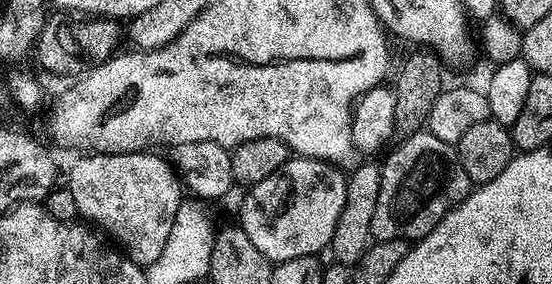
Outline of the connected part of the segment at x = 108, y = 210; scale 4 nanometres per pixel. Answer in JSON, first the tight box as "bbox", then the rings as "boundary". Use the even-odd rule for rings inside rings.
{"bbox":[65,151,183,268],"boundary":[[[137,151],[127,154],[86,154],[72,166],[69,180],[65,182],[78,208],[78,215],[82,219],[87,218],[86,221],[93,220],[99,224],[104,233],[109,232],[119,242],[117,244],[125,256],[142,268],[148,268],[163,252],[175,214],[183,201],[183,182],[176,169],[162,155],[159,157],[153,154],[156,153]]]}

